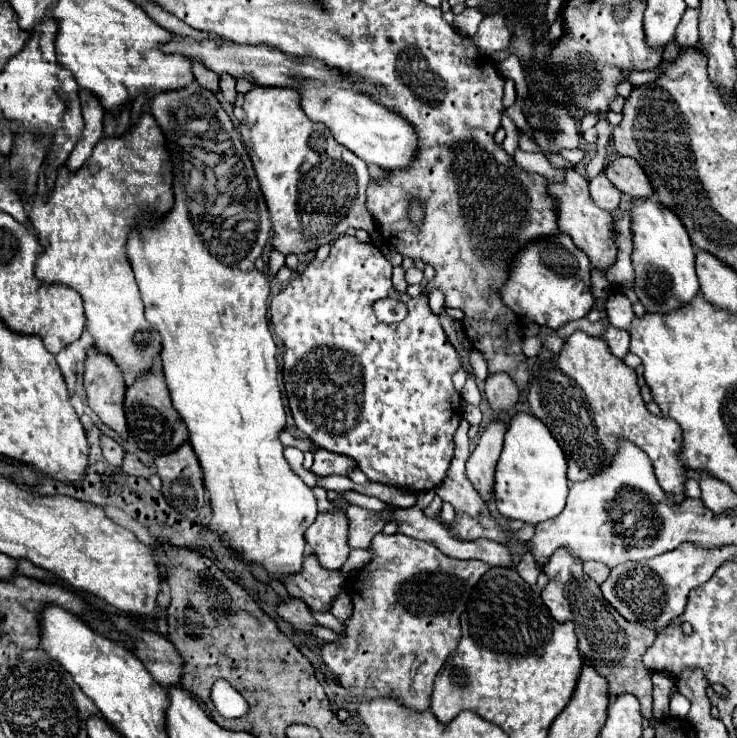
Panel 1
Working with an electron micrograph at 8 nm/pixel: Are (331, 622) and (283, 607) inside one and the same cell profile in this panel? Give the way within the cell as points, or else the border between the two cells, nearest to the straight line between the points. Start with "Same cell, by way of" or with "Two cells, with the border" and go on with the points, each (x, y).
Two cells, with the border (309, 609), (313, 618), (317, 620), (317, 624)

